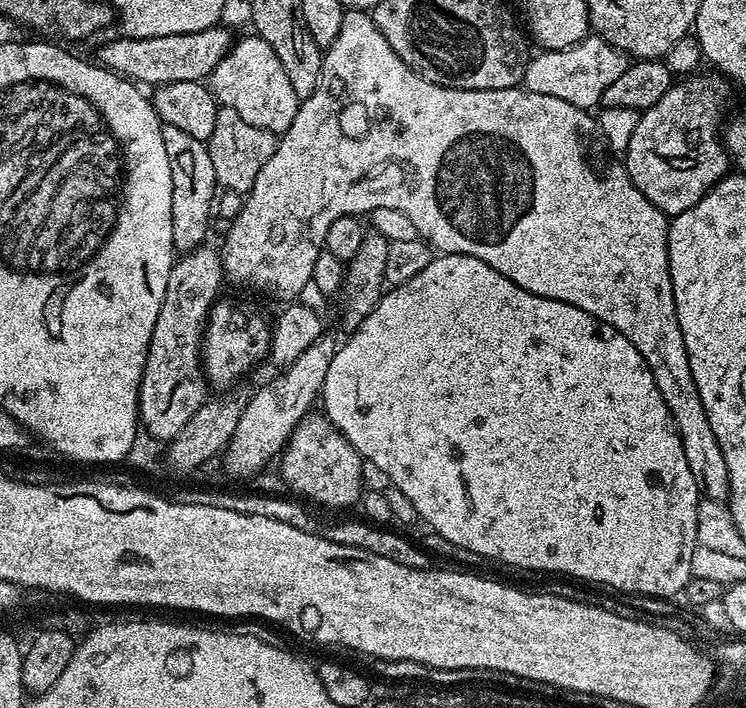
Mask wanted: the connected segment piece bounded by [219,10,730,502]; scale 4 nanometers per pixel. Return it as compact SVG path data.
M348 10L340 20L336 37L330 47L323 49L324 61L318 78L318 86L310 98L300 101L300 109L294 114L294 122L276 141L274 154L266 158L266 166L258 170L258 178L254 178L254 186L243 197L244 205L240 213L232 220L228 233L224 236L224 248L219 249L220 263L224 265L224 275L229 281L241 284L244 288L253 288L264 296L273 296L280 302L292 302L312 283L314 261L318 254L325 251L324 239L326 230L343 216L363 217L374 210L402 210L410 222L414 222L416 235L421 241L429 240L440 254L453 252L466 254L486 262L498 274L510 278L522 290L530 290L530 294L538 294L542 298L554 298L558 302L566 302L570 306L578 306L578 310L586 310L601 324L609 324L618 334L622 334L646 358L646 366L654 374L654 382L658 382L658 394L662 394L662 402L670 410L676 423L676 429L682 442L682 450L686 450L686 462L690 465L690 474L694 474L696 484L705 497L712 500L727 501L730 474L726 470L726 458L722 458L722 446L718 446L718 438L714 438L714 429L710 426L710 418L706 418L706 406L702 406L702 394L698 394L698 386L694 386L694 374L690 374L690 362L686 354L686 342L682 338L682 326L678 326L678 310L674 306L674 290L668 273L668 225L669 217L664 215L658 206L654 206L633 186L627 174L619 174L613 180L599 180L596 172L584 161L584 148L580 145L579 132L583 128L593 127L592 120L585 109L570 106L570 102L562 102L562 98L550 98L550 94L534 94L523 86L506 90L462 90L438 86L426 78L422 78L386 42L382 30L373 22L371 15L364 10Z

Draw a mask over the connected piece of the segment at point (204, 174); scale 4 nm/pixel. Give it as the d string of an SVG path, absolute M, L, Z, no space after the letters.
M164 124L162 143L166 145L166 158L170 158L170 182L172 183L172 229L174 230L173 249L183 254L201 247L208 236L212 224L212 203L216 200L218 185L214 174L214 162L210 162L208 145L203 140L178 130L178 126Z

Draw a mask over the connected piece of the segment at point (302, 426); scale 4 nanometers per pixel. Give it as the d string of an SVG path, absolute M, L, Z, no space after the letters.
M307 414L302 417L289 437L288 443L284 445L282 455L278 460L278 463L280 462L280 476L297 492L293 492L297 497L303 498L305 501L313 500L313 502L308 501L313 505L325 504L328 508L348 508L355 500L357 503L361 499L362 489L365 487L365 485L363 486L365 461L358 454L358 450L354 450L348 437L341 434L327 416L314 415Z

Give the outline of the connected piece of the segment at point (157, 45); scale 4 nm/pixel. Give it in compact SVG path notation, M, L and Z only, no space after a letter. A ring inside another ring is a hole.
M224 27L198 30L194 34L166 34L162 38L130 38L120 34L117 35L117 40L108 40L101 46L98 60L103 67L141 85L159 86L195 80L204 82L211 77L218 62L222 62L222 58L226 58L226 54L232 49L234 35Z

